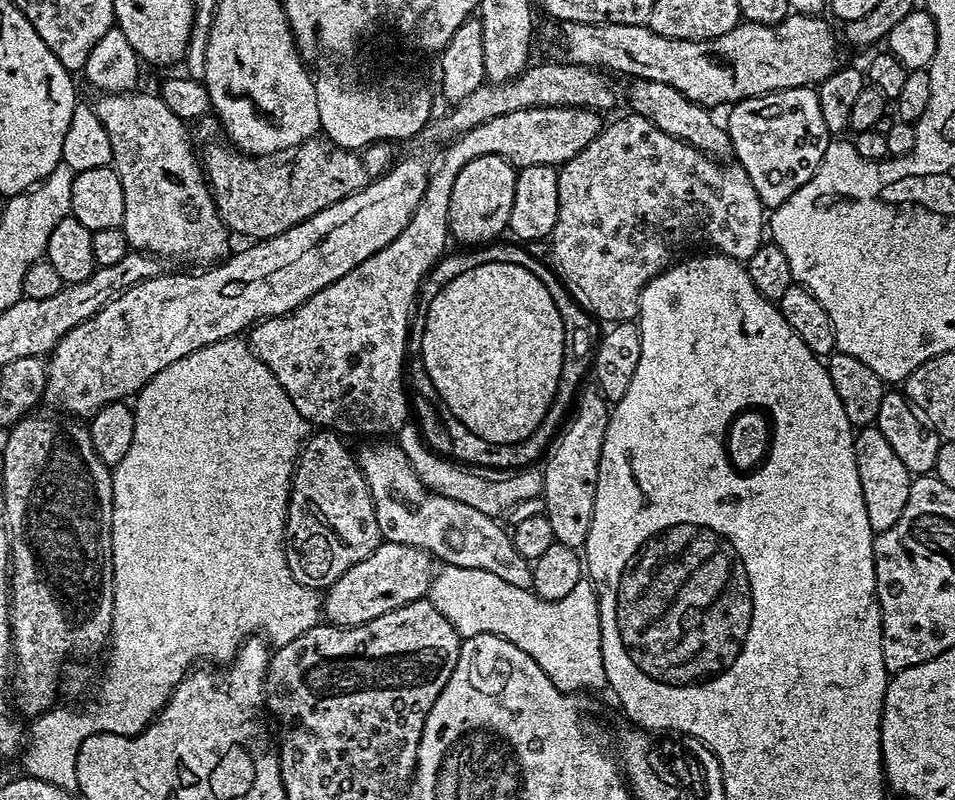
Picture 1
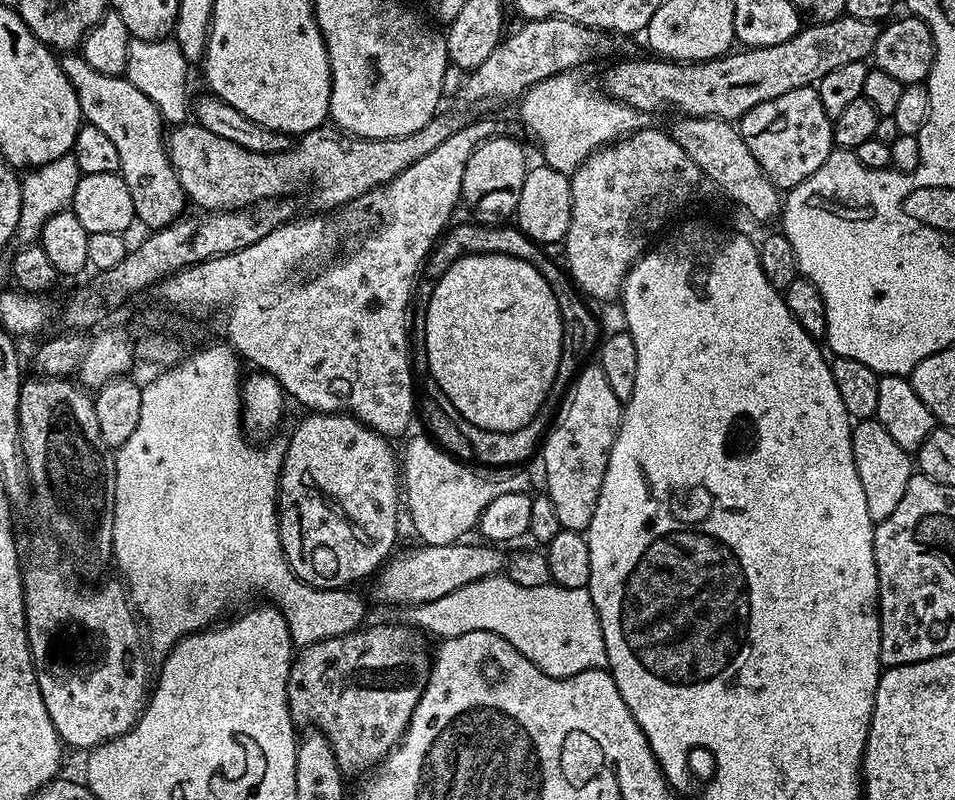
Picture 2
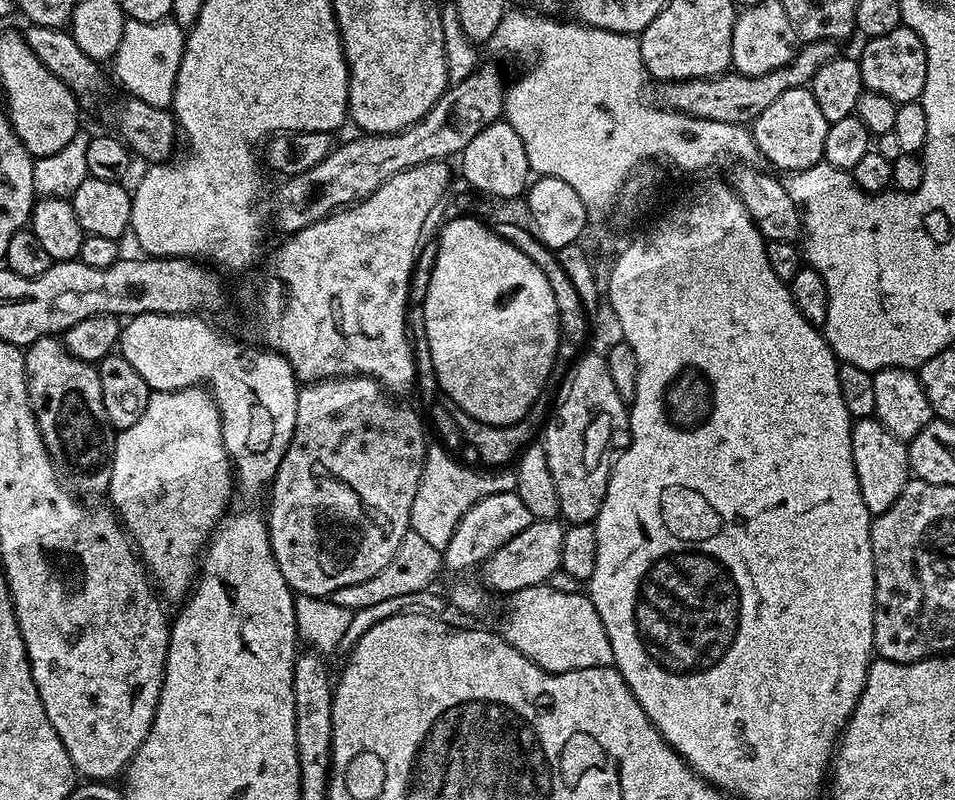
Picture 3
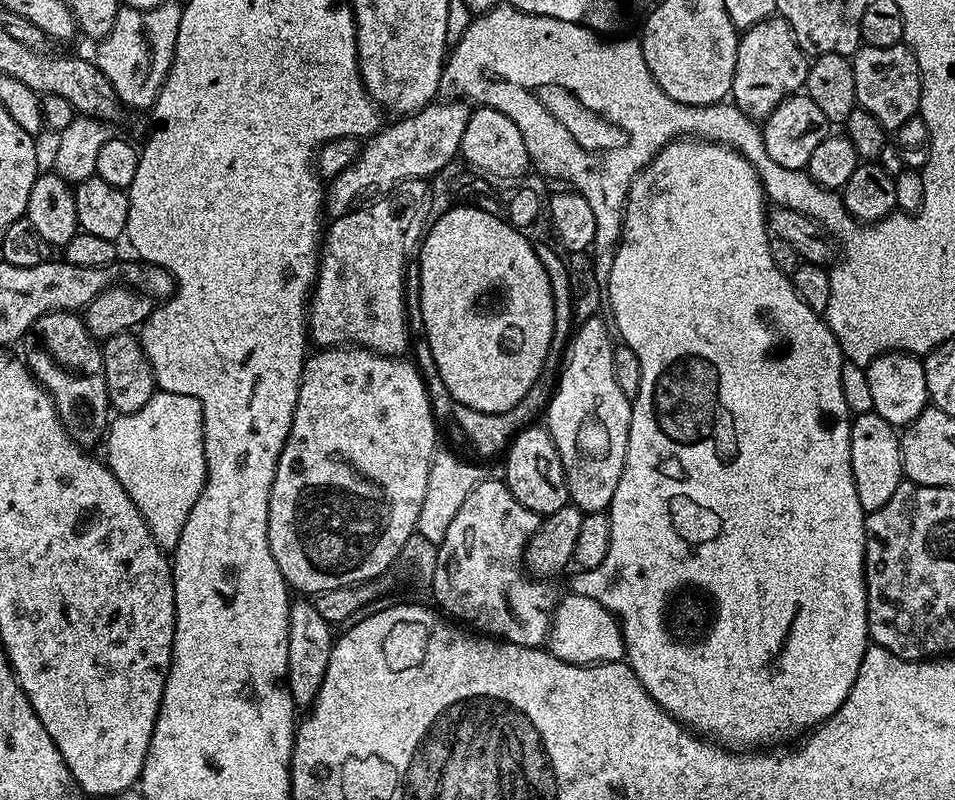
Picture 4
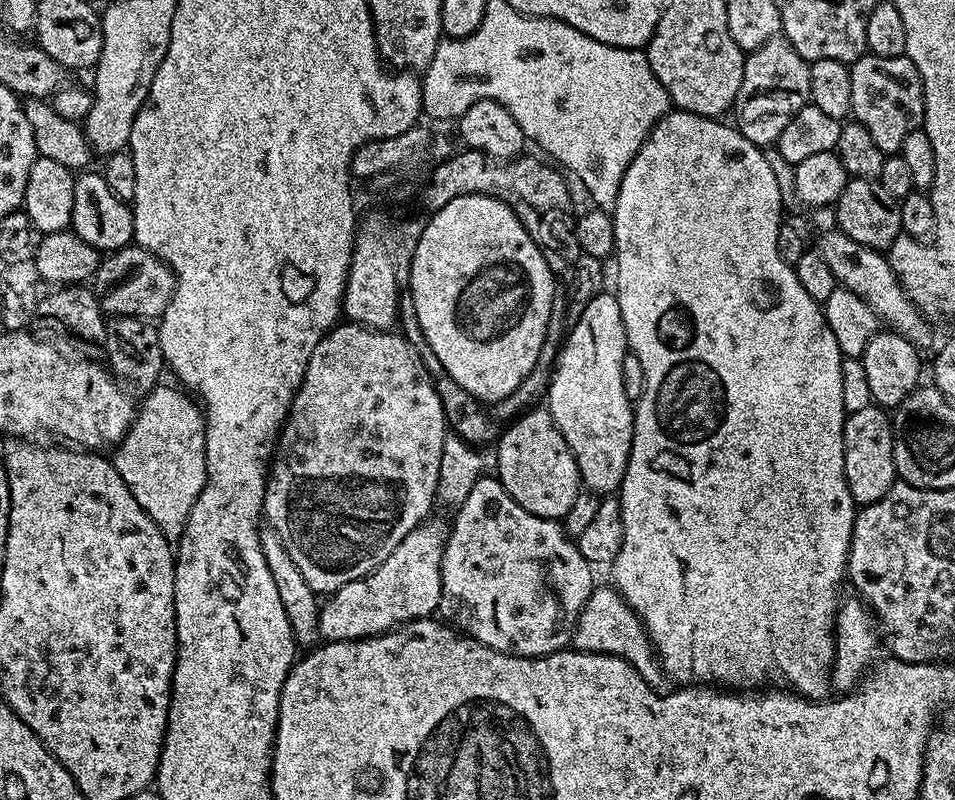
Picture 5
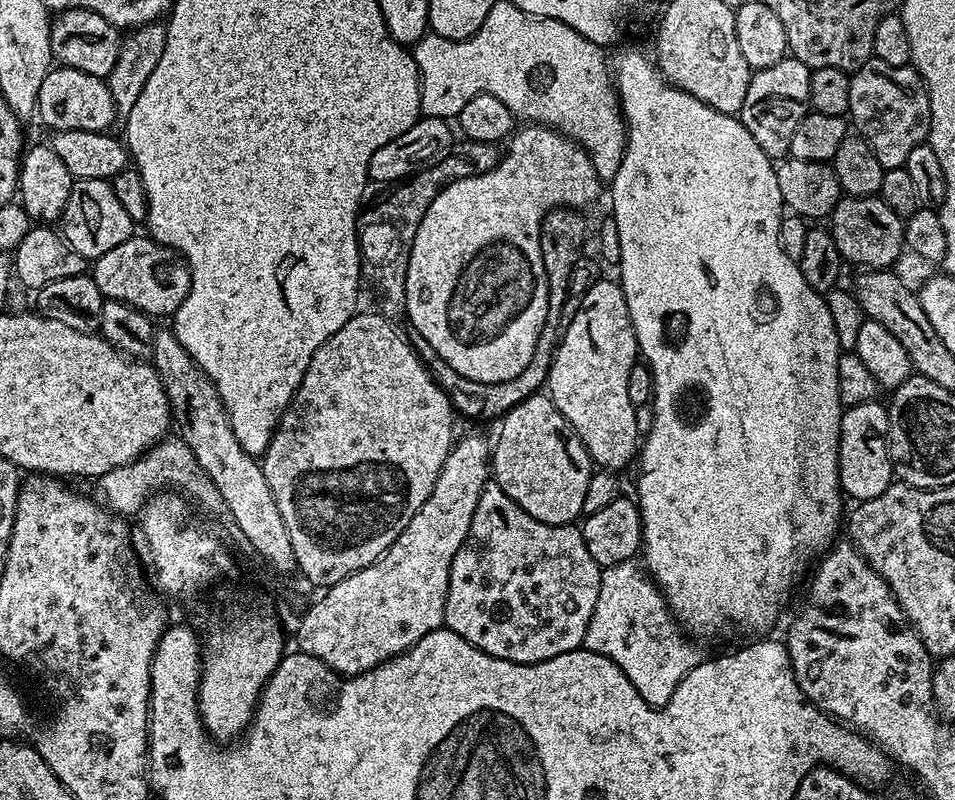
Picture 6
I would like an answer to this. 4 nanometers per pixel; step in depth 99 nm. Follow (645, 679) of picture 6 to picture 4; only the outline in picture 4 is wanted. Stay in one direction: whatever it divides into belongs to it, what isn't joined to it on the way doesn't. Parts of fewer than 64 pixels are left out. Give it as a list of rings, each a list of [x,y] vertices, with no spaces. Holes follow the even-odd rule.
[[[568,594],[557,603],[552,614],[552,627],[548,630],[547,651],[571,664],[610,664],[625,659],[624,636],[620,633],[620,621],[606,606],[589,596]]]

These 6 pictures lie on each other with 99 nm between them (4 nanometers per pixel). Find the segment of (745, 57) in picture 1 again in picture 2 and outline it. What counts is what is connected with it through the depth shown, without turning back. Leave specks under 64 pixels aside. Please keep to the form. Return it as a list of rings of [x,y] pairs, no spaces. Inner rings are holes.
[[[551,16],[545,20],[524,20],[521,28],[513,36],[505,35],[500,44],[482,62],[482,66],[467,73],[464,96],[468,100],[497,100],[504,104],[507,100],[519,101],[529,88],[551,76],[579,69],[579,64],[608,56],[612,52],[613,37],[599,28],[587,28],[578,22]]]

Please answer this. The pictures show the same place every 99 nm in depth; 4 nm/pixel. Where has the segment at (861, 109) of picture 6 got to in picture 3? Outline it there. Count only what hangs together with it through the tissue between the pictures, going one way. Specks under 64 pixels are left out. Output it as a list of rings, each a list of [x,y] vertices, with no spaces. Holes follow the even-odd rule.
[[[901,26],[863,43],[858,59],[865,89],[886,94],[897,106],[917,103],[926,86],[926,46],[922,46],[922,38],[914,30]]]

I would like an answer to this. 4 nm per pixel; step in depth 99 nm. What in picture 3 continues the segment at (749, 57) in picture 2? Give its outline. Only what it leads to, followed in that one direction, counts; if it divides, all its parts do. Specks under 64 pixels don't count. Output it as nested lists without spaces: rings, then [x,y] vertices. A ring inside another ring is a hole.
[[[830,40],[805,43],[787,66],[761,76],[742,76],[735,70],[729,70],[723,76],[712,76],[709,80],[666,80],[655,85],[655,99],[659,107],[669,108],[671,112],[706,118],[710,122],[748,126],[758,114],[762,114],[762,110],[766,110],[766,106],[770,106],[770,102],[774,102],[774,98],[786,94],[786,90],[811,85],[814,74],[818,74],[818,70],[822,70],[826,62],[836,59],[836,48],[837,45]]]

